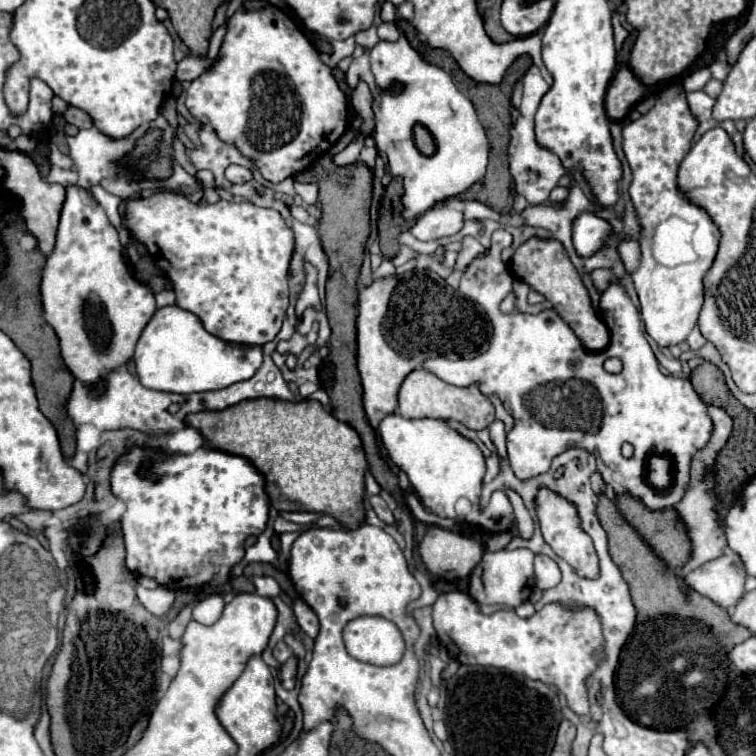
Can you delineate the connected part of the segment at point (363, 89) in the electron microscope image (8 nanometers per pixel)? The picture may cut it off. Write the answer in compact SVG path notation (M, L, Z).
M358 83L358 87L352 91L350 105L354 107L358 117L362 119L360 131L372 137L372 133L374 133L374 113L372 113L372 95L370 95L370 89L368 89L366 83Z

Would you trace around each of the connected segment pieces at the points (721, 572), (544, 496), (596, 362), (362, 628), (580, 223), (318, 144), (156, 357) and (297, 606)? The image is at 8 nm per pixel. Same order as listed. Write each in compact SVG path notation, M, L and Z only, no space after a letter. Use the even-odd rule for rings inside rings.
M724 549L718 559L706 561L684 577L686 585L690 585L700 595L712 599L716 605L728 609L734 607L736 601L744 595L744 565L740 565L740 557L736 553Z
M538 493L536 513L540 519L542 535L556 551L556 555L566 559L578 573L584 573L584 577L596 577L596 551L592 549L592 541L588 541L588 537L584 537L584 533L576 529L576 509L572 509L568 501L556 497L554 493Z
M486 253L484 257L478 257L476 261L472 261L462 275L458 291L464 297L482 305L484 311L488 313L488 319L494 327L490 347L486 353L472 358L439 355L434 359L426 359L422 367L434 373L436 377L440 377L442 381L456 387L470 387L470 383L480 383L478 387L482 395L486 397L496 395L502 401L504 409L514 417L514 427L506 435L506 447L508 447L508 461L516 477L528 479L528 477L540 475L550 469L550 463L556 455L560 455L570 447L578 447L596 456L597 470L604 477L604 481L614 489L614 493L628 491L632 497L644 501L648 509L667 509L674 503L678 503L688 483L690 459L710 439L712 421L706 413L708 407L704 405L704 401L700 401L700 397L696 397L696 391L692 389L688 379L660 373L660 365L646 341L646 333L642 331L640 313L634 307L620 279L610 281L608 289L600 293L600 311L606 327L610 329L610 345L596 354L586 351L578 341L578 337L572 333L572 329L564 323L564 319L554 309L544 310L536 315L518 313L518 311L508 315L500 313L498 305L510 293L510 287L512 287L512 275L504 265L504 261L500 259L500 255ZM608 357L618 357L624 363L624 369L618 375L610 375L604 371L602 365ZM622 443L630 443L634 447L632 459L624 459L620 455ZM652 455L668 455L674 461L674 471L672 471L674 483L666 491L656 491L644 479L646 461Z
M358 617L344 629L344 643L354 659L386 667L404 655L404 639L400 629L384 617Z
M594 211L580 213L572 223L572 241L580 257L592 257L604 249L604 239L612 233L612 225L606 219L598 217Z
M264 5L262 9L254 11L246 11L244 7L240 7L226 21L226 35L220 53L214 65L198 79L194 79L188 87L186 107L200 123L210 123L222 141L236 145L242 155L246 155L254 163L262 177L272 183L304 171L322 153L326 153L344 135L348 113L346 95L340 91L330 67L320 61L318 51L294 25L294 21L274 5Z
M170 305L158 309L144 327L136 345L134 363L144 387L190 395L226 389L232 383L250 379L262 365L262 349L258 345L230 345L220 341L200 325L194 313Z
M294 599L294 601L292 601L292 611L294 611L294 615L296 615L298 625L300 625L310 637L314 637L314 635L318 633L318 621L316 621L316 615L312 613L312 609L308 609L308 605L304 605L304 601Z

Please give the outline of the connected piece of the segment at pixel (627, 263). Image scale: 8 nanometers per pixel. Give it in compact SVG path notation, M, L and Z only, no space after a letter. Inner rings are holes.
M632 237L618 239L618 257L626 269L626 273L634 273L640 263L640 243Z

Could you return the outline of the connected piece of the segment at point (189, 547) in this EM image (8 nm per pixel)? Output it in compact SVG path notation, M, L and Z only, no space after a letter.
M206 445L200 447L192 455L168 455L168 453L162 453L162 451L134 447L112 469L112 493L126 503L126 511L124 511L124 515L120 519L124 541L126 541L126 567L136 577L140 577L140 575L154 577L160 585L170 587L170 589L180 589L180 587L190 589L190 587L202 587L202 585L218 587L218 585L226 583L232 565L236 565L244 557L244 541L246 541L246 537L248 535L260 535L264 531L266 521L268 521L268 507L270 507L268 495L264 493L264 477L252 467L250 461L246 461L244 457L238 457L238 455L230 455L230 453L222 453L222 451L210 449Z

